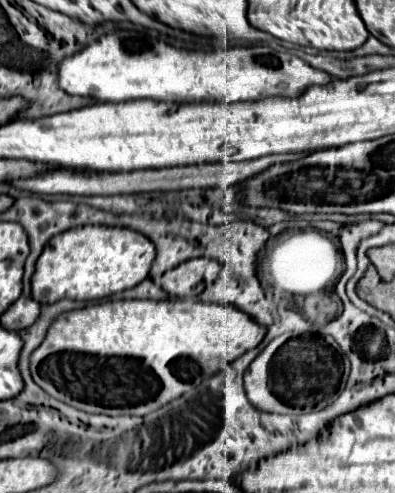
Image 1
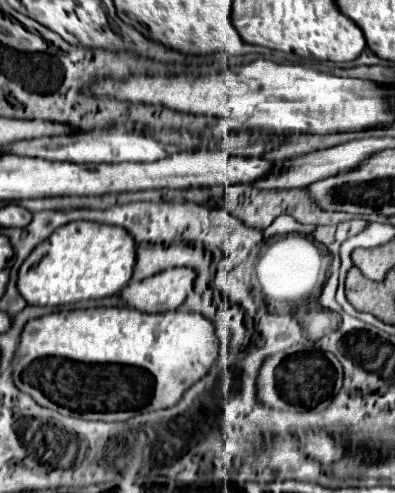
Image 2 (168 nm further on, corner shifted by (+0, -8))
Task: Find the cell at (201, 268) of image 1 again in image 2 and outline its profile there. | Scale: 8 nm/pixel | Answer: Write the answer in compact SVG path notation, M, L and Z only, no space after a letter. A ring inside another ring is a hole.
M168 268L140 282L130 282L120 298L140 312L168 312L180 308L192 292L196 272L190 268Z

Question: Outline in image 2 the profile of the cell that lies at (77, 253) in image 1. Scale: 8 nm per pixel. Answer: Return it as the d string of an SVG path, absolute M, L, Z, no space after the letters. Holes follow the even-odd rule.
M68 222L40 242L18 270L18 292L34 306L62 306L120 294L132 280L134 240L120 226L98 222Z

